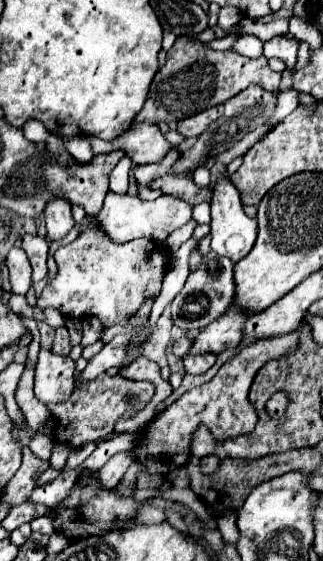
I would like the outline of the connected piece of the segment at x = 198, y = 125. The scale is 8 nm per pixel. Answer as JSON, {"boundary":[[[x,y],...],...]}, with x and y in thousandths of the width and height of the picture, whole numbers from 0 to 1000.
{"boundary":[[[669,189],[669,193],[644,193],[632,200],[613,200],[601,207],[582,207],[570,214],[551,217],[551,235],[576,246],[594,246],[594,242],[619,242],[669,210],[681,210],[693,200],[693,189]]]}

